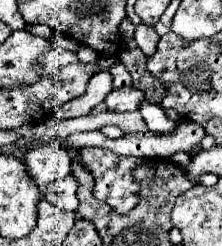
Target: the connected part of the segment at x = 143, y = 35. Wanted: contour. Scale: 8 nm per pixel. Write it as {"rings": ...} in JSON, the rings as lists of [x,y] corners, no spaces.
{"rings":[[[137,25],[135,29],[135,35],[133,35],[137,47],[145,53],[145,55],[153,55],[157,51],[157,43],[159,43],[159,35],[155,33],[153,27],[149,25]]]}

